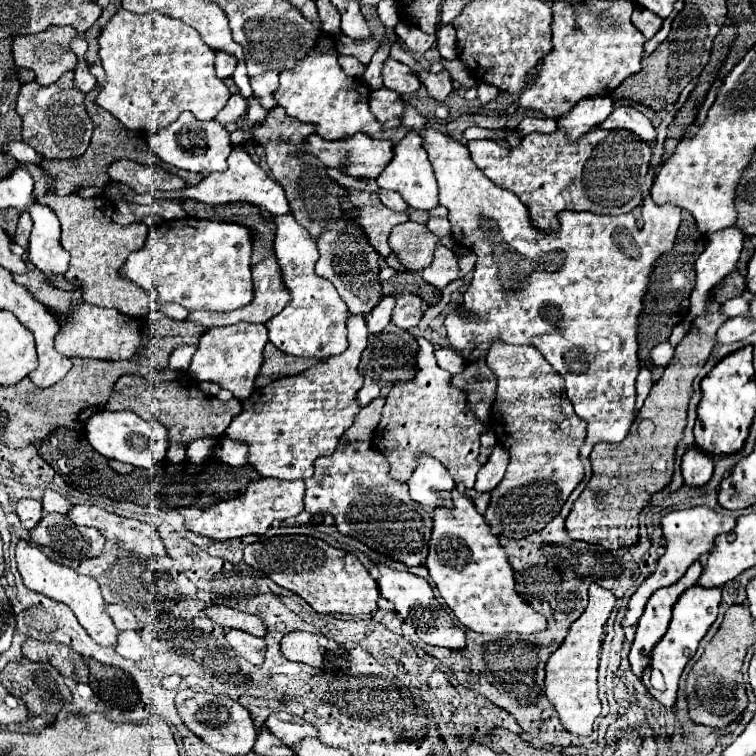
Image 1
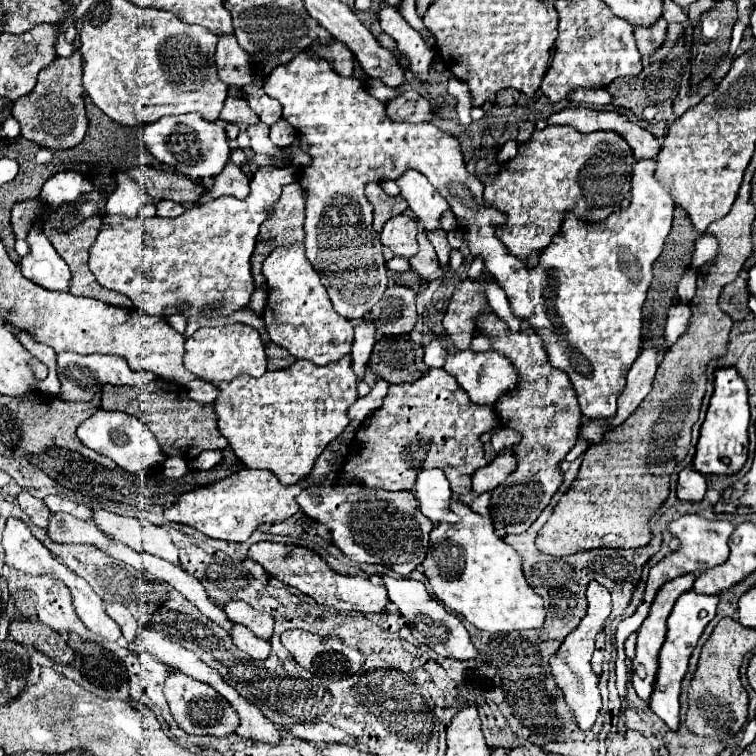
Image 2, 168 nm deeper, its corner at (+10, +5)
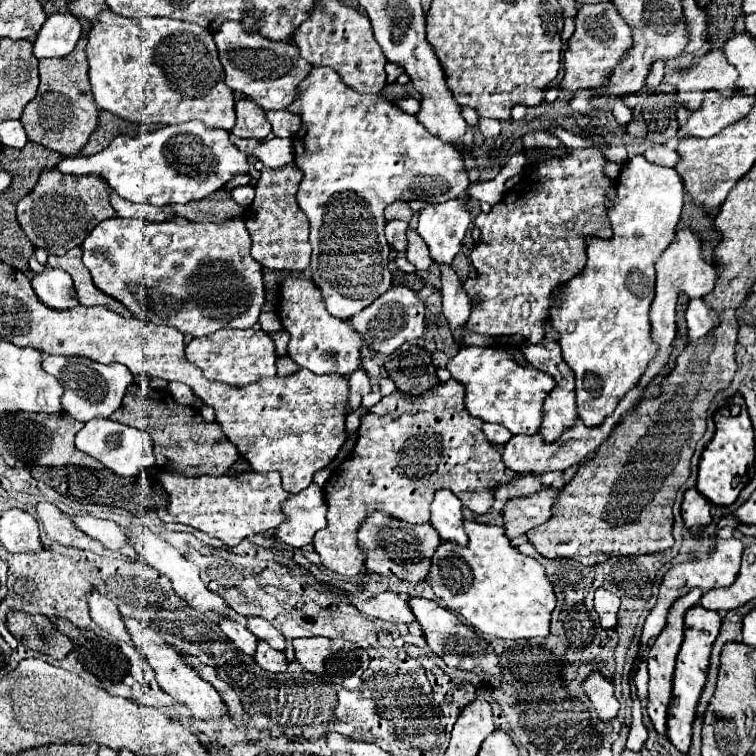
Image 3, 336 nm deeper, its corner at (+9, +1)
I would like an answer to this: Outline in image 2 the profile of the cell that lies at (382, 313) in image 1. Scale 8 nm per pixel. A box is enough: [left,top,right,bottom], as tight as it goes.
[352,321,376,381]

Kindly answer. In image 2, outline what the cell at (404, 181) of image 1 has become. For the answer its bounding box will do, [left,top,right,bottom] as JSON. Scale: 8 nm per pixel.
[396,169,450,233]

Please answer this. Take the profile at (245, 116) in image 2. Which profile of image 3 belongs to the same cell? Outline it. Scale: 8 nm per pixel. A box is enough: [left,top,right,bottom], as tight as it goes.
[231,99,271,139]

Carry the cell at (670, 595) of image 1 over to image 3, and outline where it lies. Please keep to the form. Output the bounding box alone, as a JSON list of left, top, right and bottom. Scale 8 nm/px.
[647,587,703,735]

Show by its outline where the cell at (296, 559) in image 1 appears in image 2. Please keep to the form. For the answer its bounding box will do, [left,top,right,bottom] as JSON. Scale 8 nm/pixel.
[248,543,388,613]

